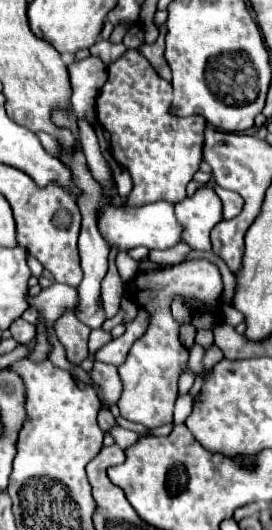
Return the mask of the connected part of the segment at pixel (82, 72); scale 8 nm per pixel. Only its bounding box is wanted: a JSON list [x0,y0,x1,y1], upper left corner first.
[69,56,107,129]

